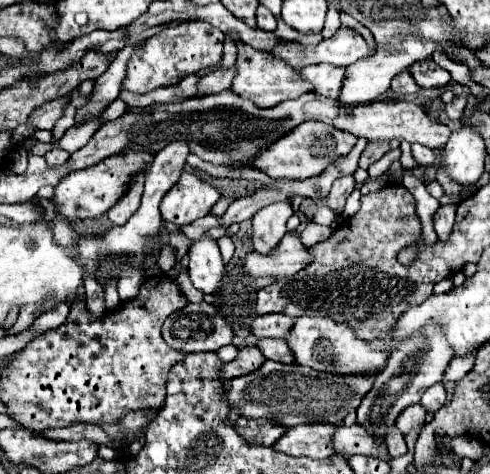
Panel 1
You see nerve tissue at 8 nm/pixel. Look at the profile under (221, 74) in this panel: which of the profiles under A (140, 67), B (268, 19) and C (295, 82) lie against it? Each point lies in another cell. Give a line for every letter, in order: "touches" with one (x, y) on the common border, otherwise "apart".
A: touches (210, 69)
B: apart
C: touches (234, 76)

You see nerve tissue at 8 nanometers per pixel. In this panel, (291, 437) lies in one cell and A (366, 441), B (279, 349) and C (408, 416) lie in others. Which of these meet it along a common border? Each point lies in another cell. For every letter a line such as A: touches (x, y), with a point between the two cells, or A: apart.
A: touches (332, 439)
B: apart
C: apart

